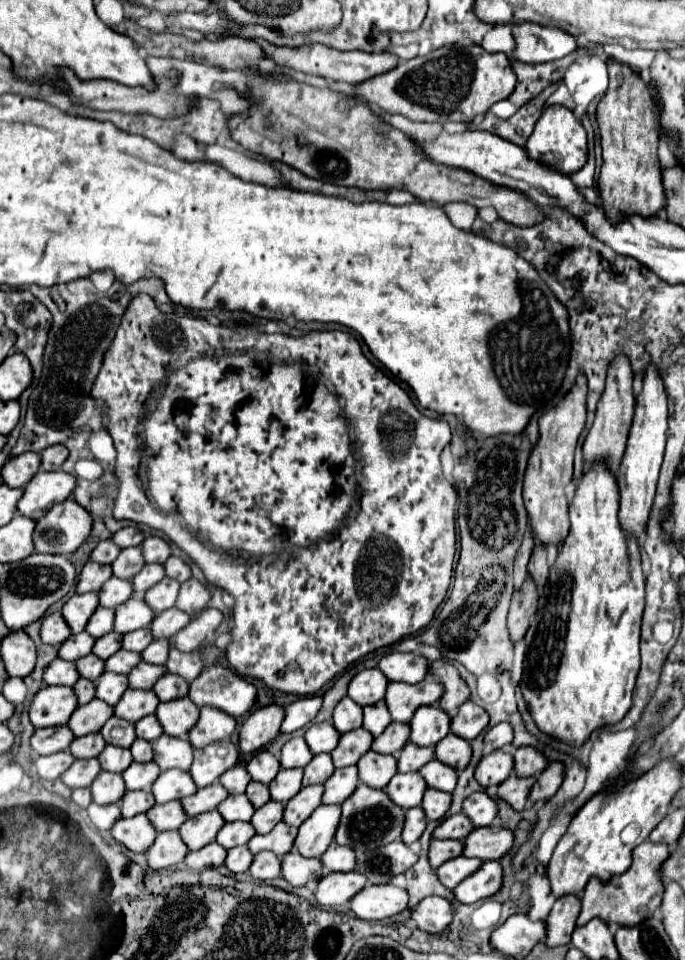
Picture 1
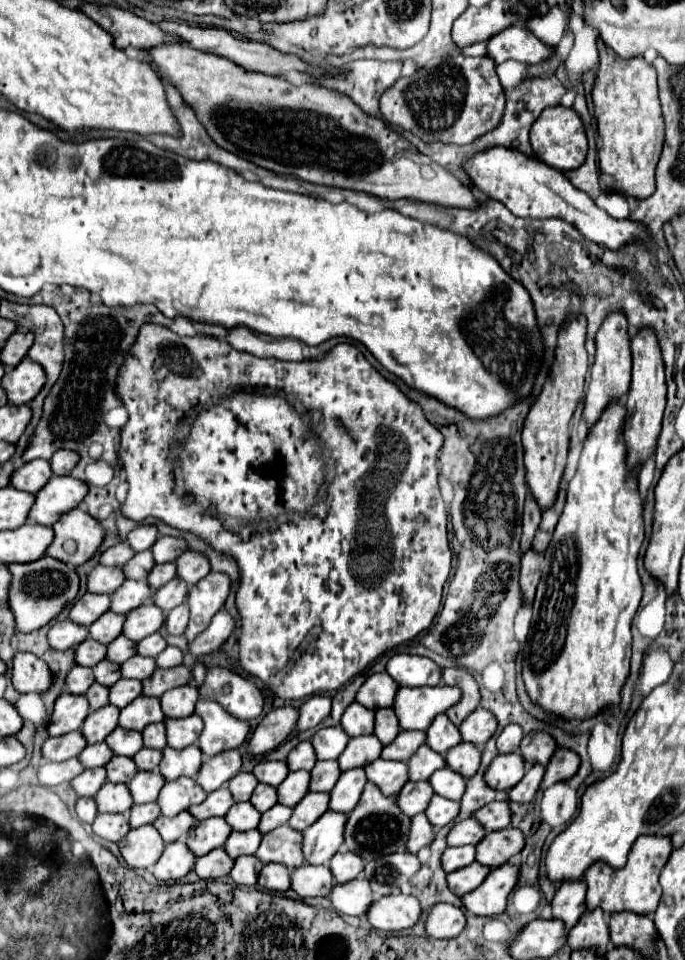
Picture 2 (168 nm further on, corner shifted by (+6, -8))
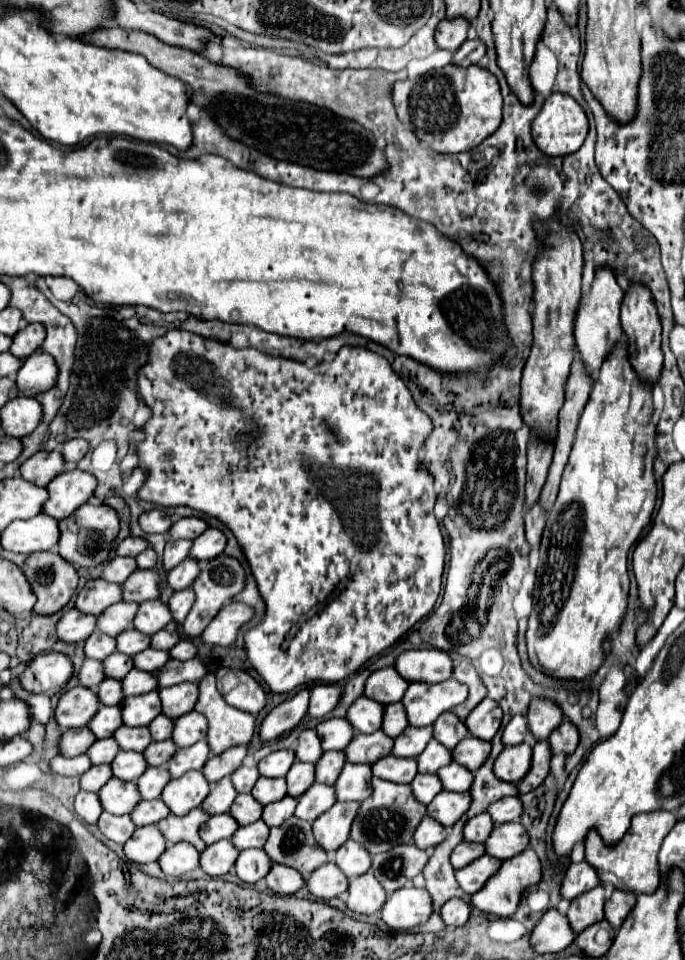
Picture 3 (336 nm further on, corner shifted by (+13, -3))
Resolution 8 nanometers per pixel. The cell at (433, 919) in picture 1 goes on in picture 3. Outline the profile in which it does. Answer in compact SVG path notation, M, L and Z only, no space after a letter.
M452 898L452 900L448 900L448 902L442 906L440 916L442 916L442 920L444 920L446 926L456 928L456 926L464 926L464 924L466 924L466 920L470 918L470 910L472 910L470 904L466 904L466 902L460 900L460 898Z

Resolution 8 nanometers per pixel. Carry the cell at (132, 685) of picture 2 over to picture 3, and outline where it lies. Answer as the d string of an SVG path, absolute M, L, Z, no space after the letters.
M130 670L124 678L122 678L122 690L124 690L124 698L126 696L138 696L150 690L156 690L156 676L150 672L140 672L140 670Z

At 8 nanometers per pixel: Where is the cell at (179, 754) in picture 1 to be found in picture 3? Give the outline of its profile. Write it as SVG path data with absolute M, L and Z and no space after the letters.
M200 740L190 748L178 748L176 754L168 760L166 768L172 774L172 778L180 778L188 770L200 770L208 760L208 754L210 754L210 748L206 740Z

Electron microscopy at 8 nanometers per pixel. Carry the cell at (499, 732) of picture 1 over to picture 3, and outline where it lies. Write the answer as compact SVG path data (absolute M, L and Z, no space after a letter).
M516 714L516 716L506 724L506 728L504 728L504 732L502 732L502 744L504 744L504 746L520 744L526 734L528 734L528 726L526 726L524 716Z

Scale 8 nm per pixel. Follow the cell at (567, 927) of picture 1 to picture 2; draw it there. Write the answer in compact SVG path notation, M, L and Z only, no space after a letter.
M579 879L579 883L563 883L553 901L551 901L551 907L553 907L553 917L555 919L563 919L565 921L565 927L567 931L579 921L579 917L587 911L585 909L585 887L587 883L583 879Z

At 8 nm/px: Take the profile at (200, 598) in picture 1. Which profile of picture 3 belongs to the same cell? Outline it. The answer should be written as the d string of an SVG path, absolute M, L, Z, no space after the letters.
M224 554L212 558L210 562L202 562L202 564L200 564L200 574L198 574L198 578L196 578L194 584L192 584L192 590L196 592L196 602L194 602L192 610L188 612L184 624L182 624L182 630L184 630L184 634L186 634L188 638L200 636L202 630L210 624L210 620L218 614L218 610L220 610L232 596L236 596L236 594L244 588L244 576L246 576L246 572L244 572L242 564L240 564L236 558L230 558L230 556L224 556Z

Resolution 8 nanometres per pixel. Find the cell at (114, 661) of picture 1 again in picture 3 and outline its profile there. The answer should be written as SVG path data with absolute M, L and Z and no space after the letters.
M146 648L146 650L142 650L140 654L134 654L134 668L154 674L154 672L158 672L158 670L164 666L164 662L168 662L168 660L170 660L168 652L164 652L164 650L154 650L154 648Z

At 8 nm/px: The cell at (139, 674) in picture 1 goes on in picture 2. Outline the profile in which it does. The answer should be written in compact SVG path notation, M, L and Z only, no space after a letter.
M177 665L171 669L157 669L151 679L143 681L143 695L161 697L165 691L191 683L191 671L185 665Z

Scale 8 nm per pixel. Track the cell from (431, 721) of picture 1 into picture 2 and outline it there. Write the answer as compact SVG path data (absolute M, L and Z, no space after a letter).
M437 715L435 723L427 729L427 745L433 747L433 751L439 751L441 755L447 753L451 747L459 745L461 733L459 729L449 721L447 715Z

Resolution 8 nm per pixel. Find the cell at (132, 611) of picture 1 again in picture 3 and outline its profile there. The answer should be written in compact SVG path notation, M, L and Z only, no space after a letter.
M148 600L148 602L140 604L140 608L138 608L136 618L134 618L132 624L142 634L152 636L154 632L166 628L170 622L172 622L172 616L170 616L168 606L162 604L160 600Z

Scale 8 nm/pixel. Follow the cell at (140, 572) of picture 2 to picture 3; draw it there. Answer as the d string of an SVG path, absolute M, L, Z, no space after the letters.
M148 548L136 556L138 568L154 568L156 562L158 562L158 558L156 558L156 552L152 548Z

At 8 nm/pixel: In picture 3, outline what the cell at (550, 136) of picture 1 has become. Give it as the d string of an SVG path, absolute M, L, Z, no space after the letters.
M552 92L552 96L546 98L538 116L532 120L532 138L538 146L538 150L552 158L576 152L584 144L586 134L588 134L588 120L586 120L584 110L580 108L580 104L574 98L560 94L560 92Z

